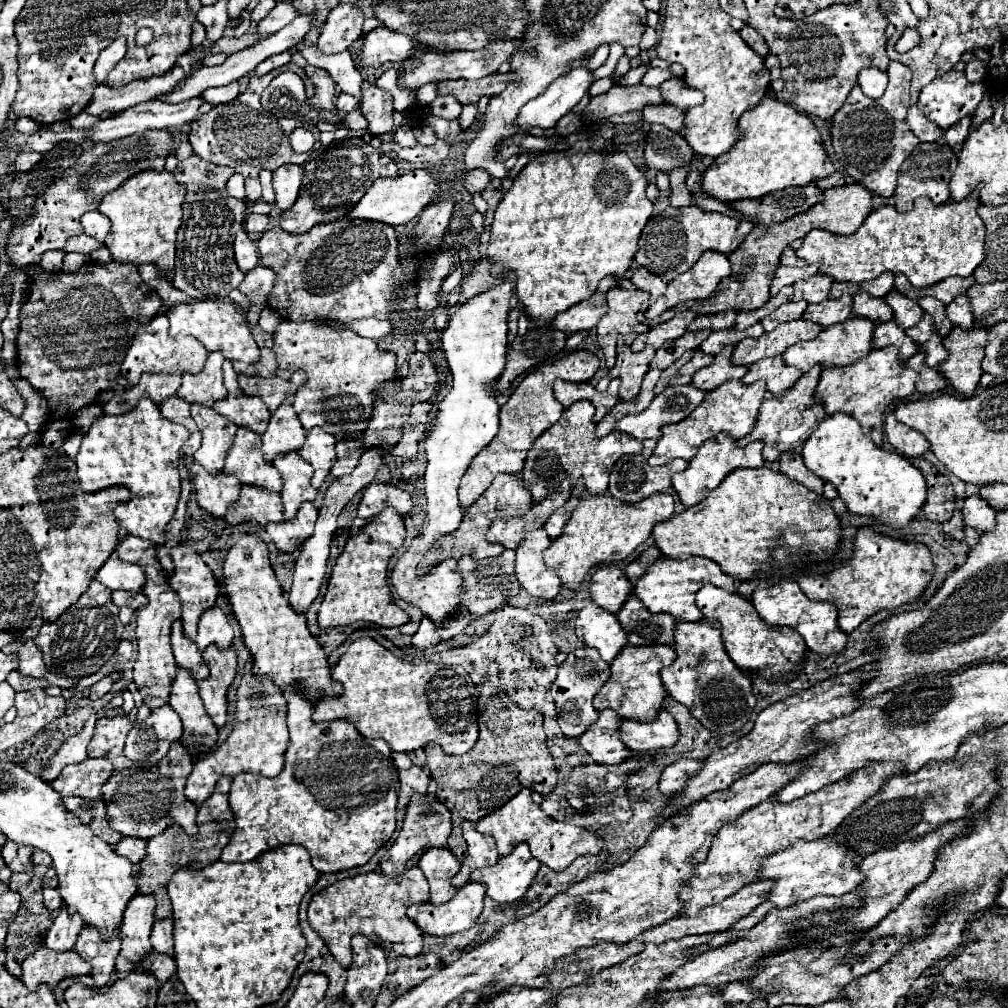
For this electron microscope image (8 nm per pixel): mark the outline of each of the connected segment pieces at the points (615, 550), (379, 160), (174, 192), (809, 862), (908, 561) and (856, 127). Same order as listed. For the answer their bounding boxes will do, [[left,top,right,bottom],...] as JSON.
[[544,493,674,589],[280,145,398,233],[98,171,186,281],[684,839,864,955],[794,525,934,633],[830,61,920,197]]

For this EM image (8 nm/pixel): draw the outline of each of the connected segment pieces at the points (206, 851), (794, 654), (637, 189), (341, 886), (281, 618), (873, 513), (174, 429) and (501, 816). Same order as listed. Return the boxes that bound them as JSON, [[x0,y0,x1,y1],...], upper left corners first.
[[136,775,236,885],[696,585,804,677],[488,149,652,325],[308,865,428,967],[224,533,342,699],[802,413,926,527],[76,399,190,545],[474,787,602,871]]

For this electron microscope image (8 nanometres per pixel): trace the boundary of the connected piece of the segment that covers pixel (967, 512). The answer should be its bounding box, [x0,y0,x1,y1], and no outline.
[962,497,996,533]

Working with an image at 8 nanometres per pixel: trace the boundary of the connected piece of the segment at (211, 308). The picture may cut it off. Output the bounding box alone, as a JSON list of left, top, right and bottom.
[166,299,260,363]

